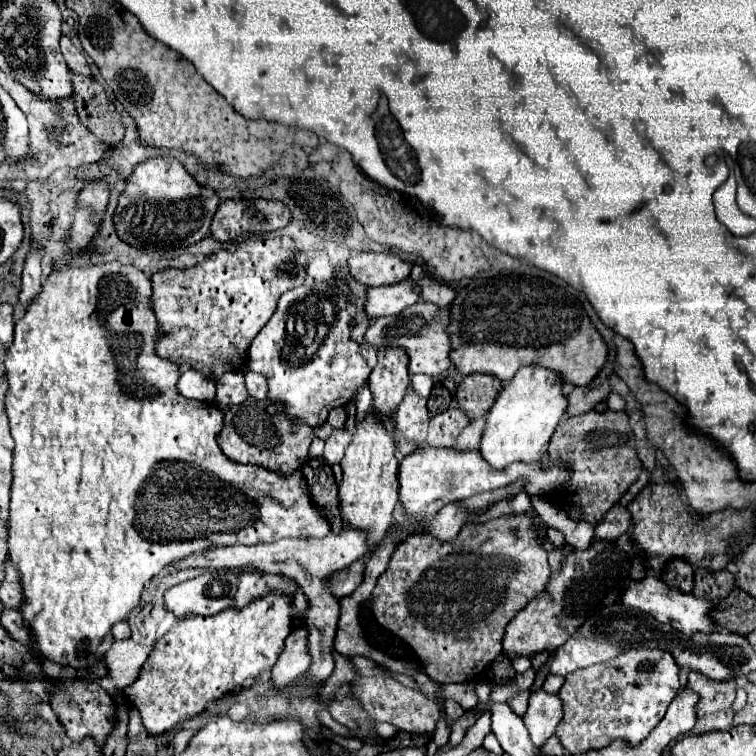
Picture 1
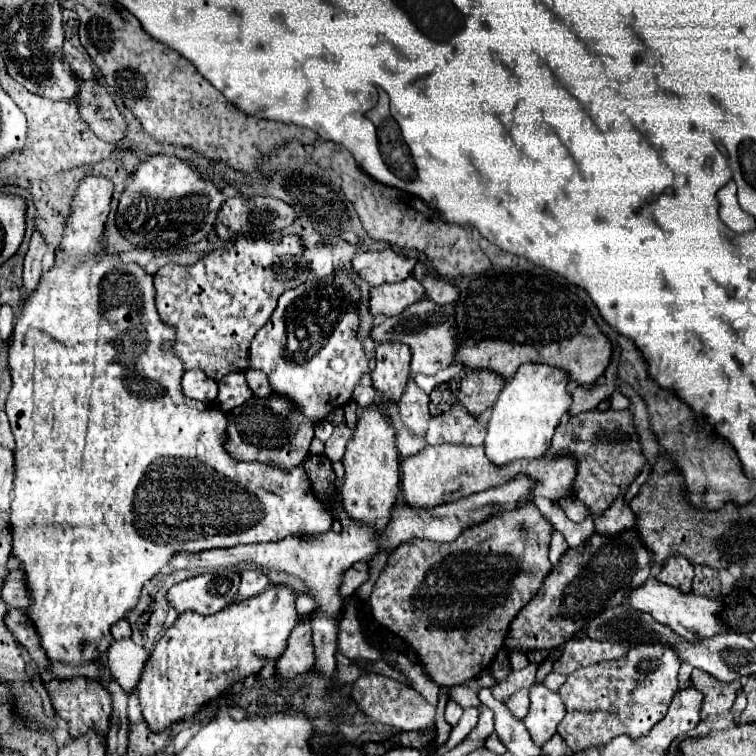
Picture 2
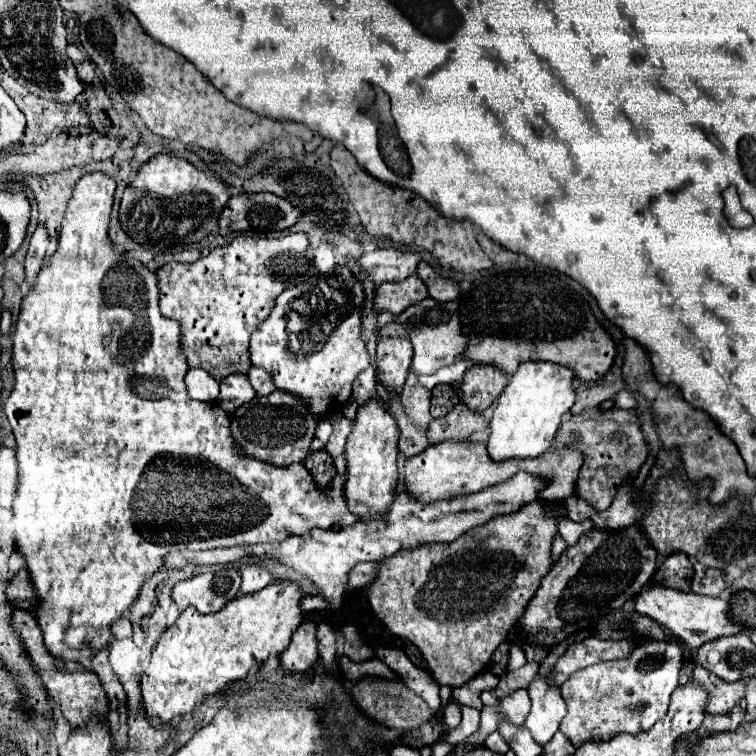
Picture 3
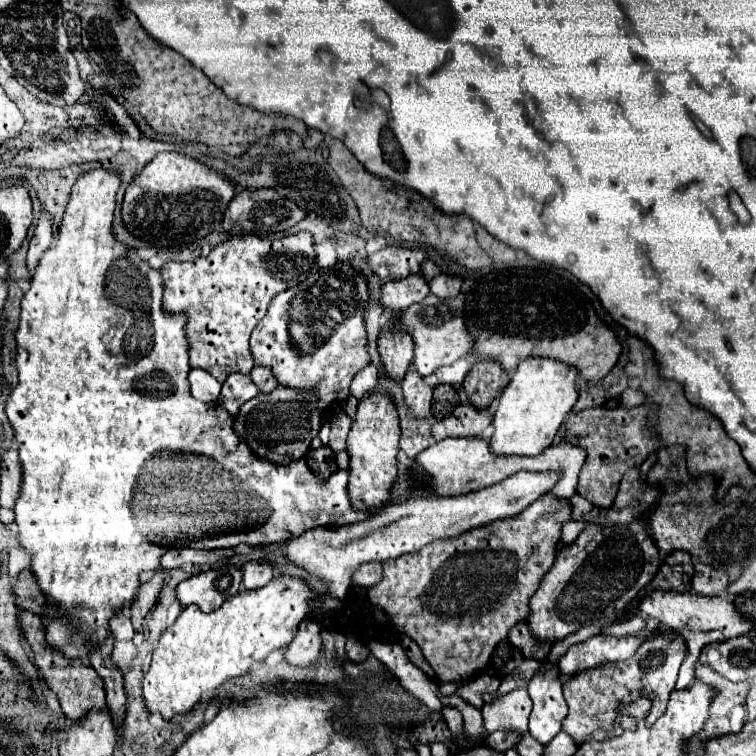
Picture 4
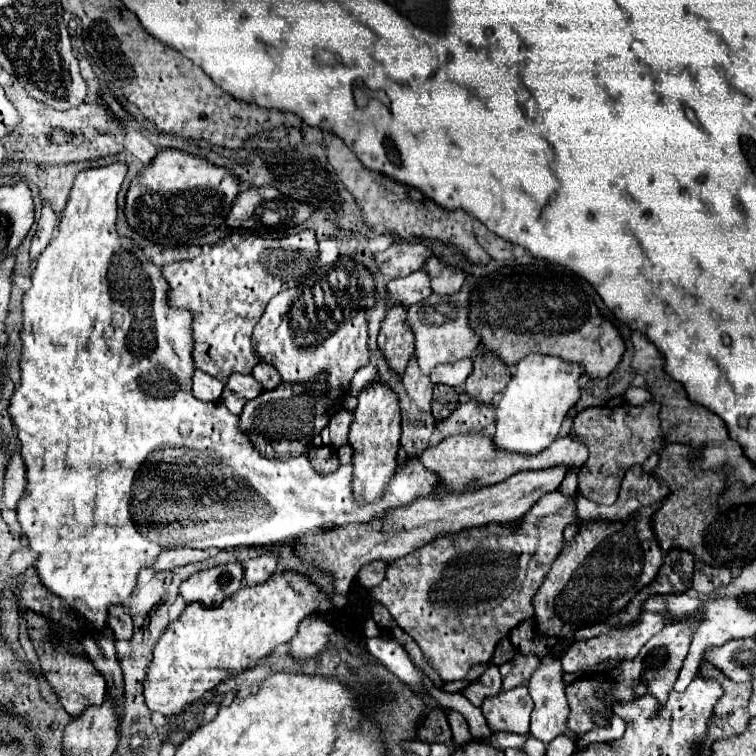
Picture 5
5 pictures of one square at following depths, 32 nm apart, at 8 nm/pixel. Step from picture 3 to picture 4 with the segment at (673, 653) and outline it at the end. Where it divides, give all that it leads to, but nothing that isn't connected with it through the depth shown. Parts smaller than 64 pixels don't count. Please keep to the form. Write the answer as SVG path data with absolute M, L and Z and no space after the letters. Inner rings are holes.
M664 626L652 642L642 644L636 656L622 662L604 662L596 668L588 668L574 674L570 680L564 682L564 698L570 708L564 720L564 732L570 734L576 744L582 744L588 738L588 734L592 734L598 728L612 730L616 720L620 720L622 728L636 728L636 720L618 714L618 708L632 704L640 696L650 696L654 700L654 706L646 716L646 724L652 724L652 720L658 720L658 716L666 710L668 696L674 690L678 670L682 666L682 660L686 658L686 652L686 638L678 630Z

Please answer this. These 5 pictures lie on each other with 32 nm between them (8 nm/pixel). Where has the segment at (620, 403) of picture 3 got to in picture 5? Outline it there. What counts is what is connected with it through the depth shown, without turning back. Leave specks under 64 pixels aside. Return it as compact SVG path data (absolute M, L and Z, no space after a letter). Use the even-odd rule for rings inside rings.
M630 386L626 390L626 400L628 404L642 404L642 402L652 400L652 394L644 386Z

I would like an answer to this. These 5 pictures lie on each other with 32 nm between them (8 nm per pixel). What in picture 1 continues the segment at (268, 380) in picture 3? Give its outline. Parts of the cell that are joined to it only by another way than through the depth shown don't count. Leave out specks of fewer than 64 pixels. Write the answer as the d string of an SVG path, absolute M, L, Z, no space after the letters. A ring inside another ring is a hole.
M248 370L246 372L246 388L248 388L250 398L264 400L268 396L268 384L266 384L266 376L264 374Z

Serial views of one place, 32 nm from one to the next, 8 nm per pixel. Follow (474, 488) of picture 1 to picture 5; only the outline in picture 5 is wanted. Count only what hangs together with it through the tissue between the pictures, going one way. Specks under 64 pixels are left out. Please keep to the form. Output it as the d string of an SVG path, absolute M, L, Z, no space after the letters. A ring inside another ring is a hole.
M482 432L476 434L456 434L444 438L440 444L426 448L420 454L420 462L428 466L434 472L440 472L448 484L456 484L456 488L464 488L464 484L476 484L478 488L498 484L500 480L506 480L508 476L522 472L522 470L532 470L532 456L528 454L514 454L514 452L504 452L498 450L492 442L490 436L484 436Z

